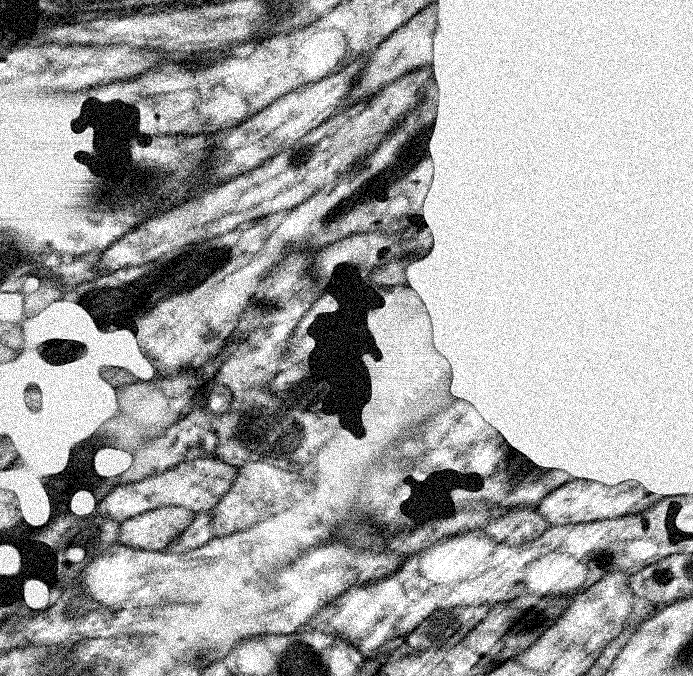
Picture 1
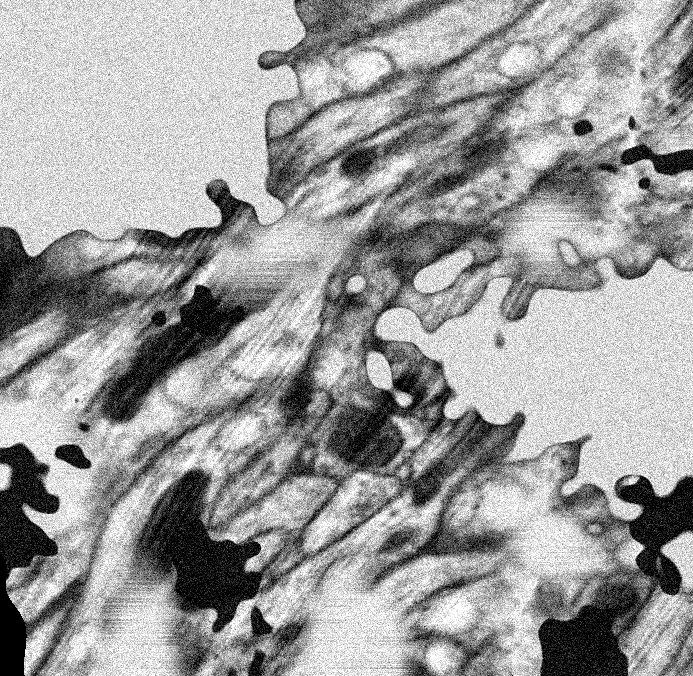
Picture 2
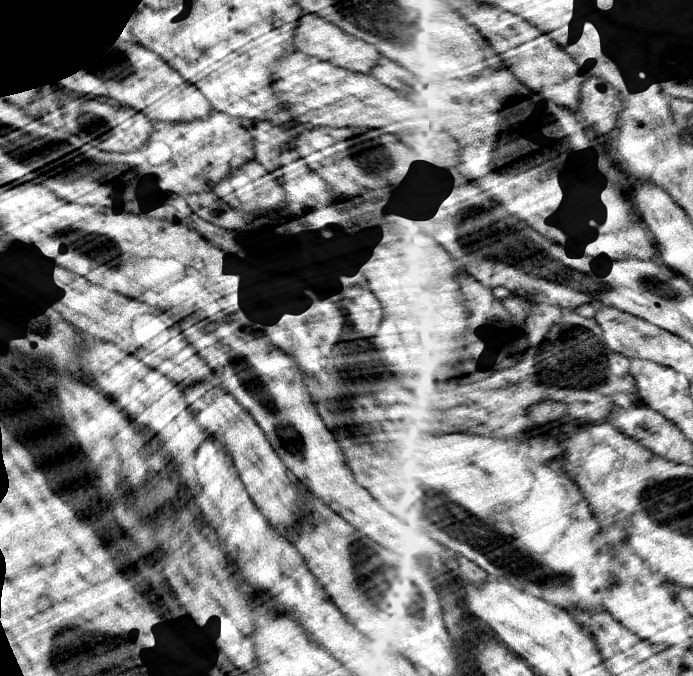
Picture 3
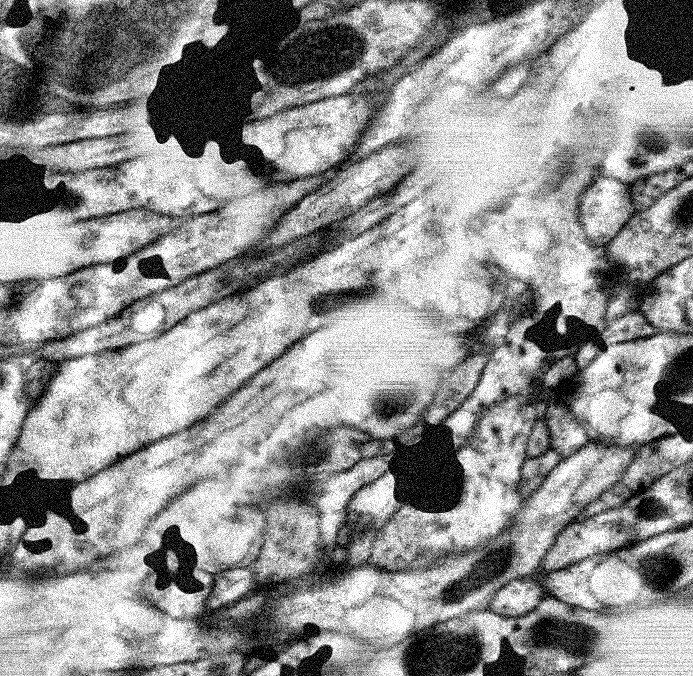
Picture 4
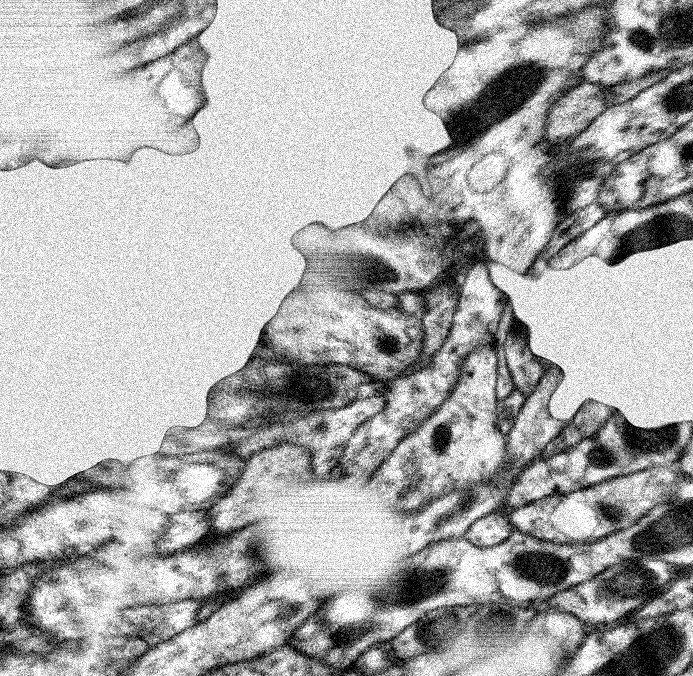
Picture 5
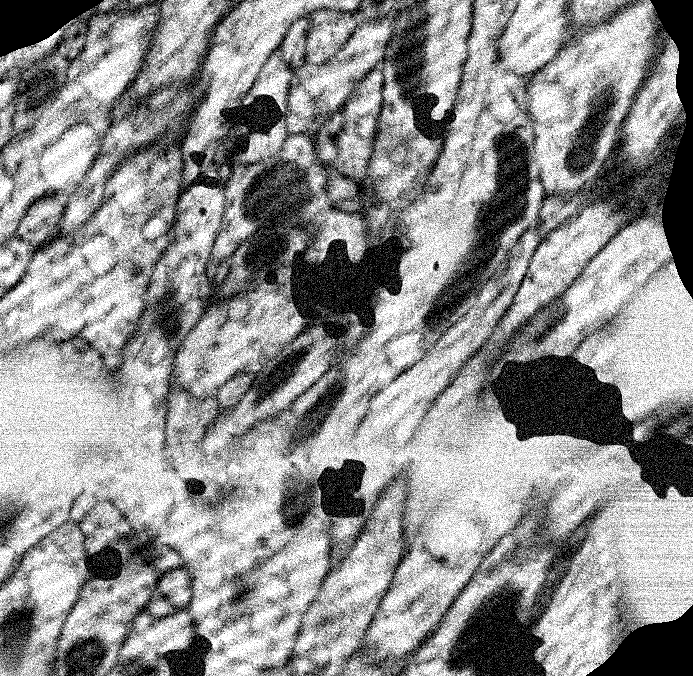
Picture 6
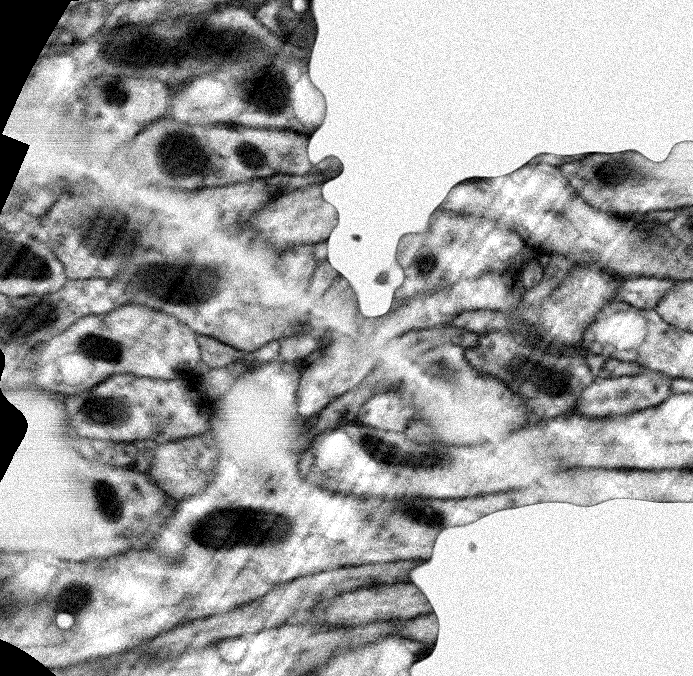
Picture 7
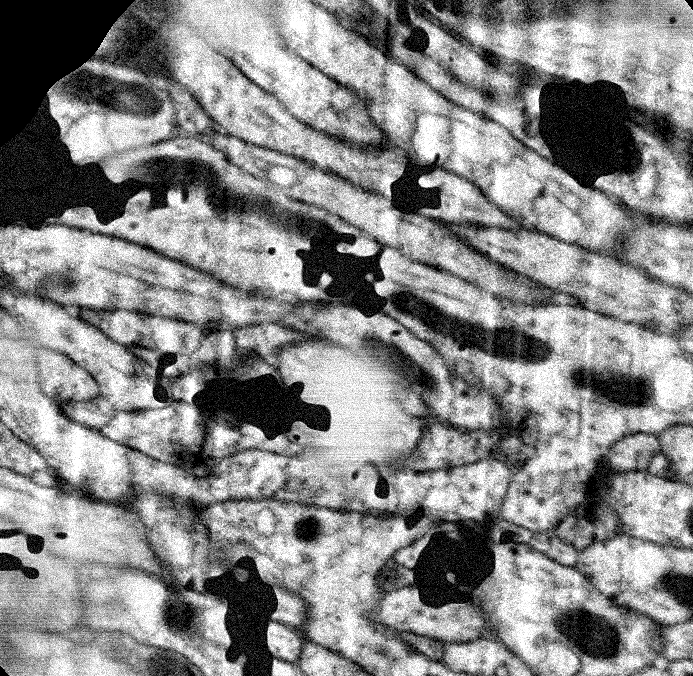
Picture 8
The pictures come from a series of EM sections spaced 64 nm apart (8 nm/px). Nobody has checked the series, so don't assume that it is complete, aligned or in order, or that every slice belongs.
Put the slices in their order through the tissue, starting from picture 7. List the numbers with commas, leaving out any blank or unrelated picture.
7, 4, 5, 8, 6, 1, 2, 3

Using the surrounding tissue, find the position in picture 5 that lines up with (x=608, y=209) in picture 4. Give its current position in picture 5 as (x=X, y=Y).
(x=577, y=112)

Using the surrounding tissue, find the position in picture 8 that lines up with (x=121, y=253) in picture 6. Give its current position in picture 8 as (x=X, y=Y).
(x=295, y=551)

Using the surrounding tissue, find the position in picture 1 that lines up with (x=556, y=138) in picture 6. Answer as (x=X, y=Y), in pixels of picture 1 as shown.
(x=13, y=331)

